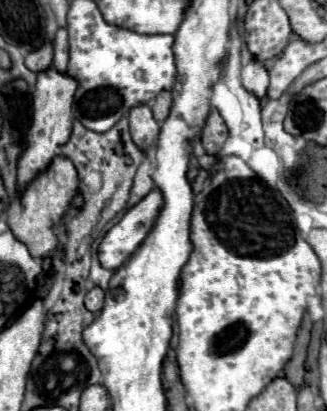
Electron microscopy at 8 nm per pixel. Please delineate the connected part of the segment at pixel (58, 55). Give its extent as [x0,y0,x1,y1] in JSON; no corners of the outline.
[53,28,69,72]

